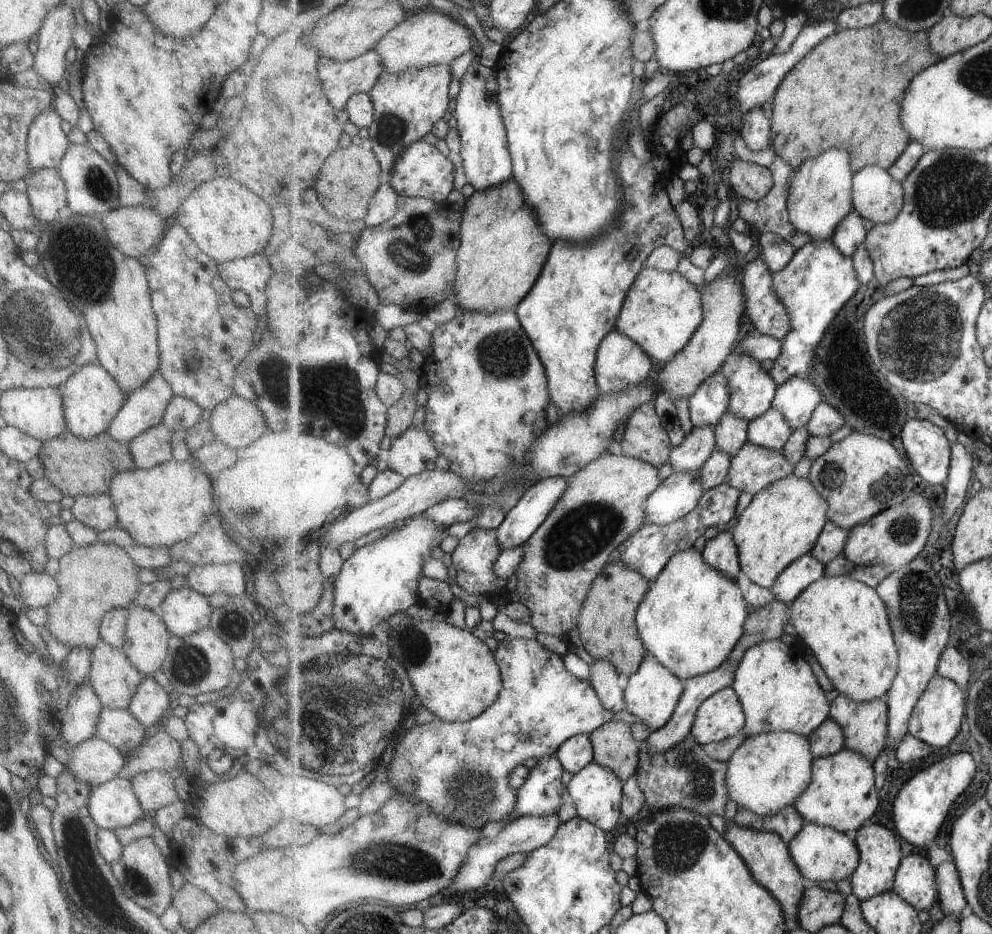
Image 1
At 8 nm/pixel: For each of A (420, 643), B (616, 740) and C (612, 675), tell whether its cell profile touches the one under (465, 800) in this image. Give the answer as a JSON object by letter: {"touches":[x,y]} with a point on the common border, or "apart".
{"A":{"touches":[490,704]},"B":{"touches":[600,726]},"C":{"touches":[600,698]}}

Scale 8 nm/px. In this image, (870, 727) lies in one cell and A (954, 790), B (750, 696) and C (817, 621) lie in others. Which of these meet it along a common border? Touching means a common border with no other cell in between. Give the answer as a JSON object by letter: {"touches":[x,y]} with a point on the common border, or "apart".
{"A":"apart","B":{"touches":[830,709]},"C":{"touches":[858,699]}}

